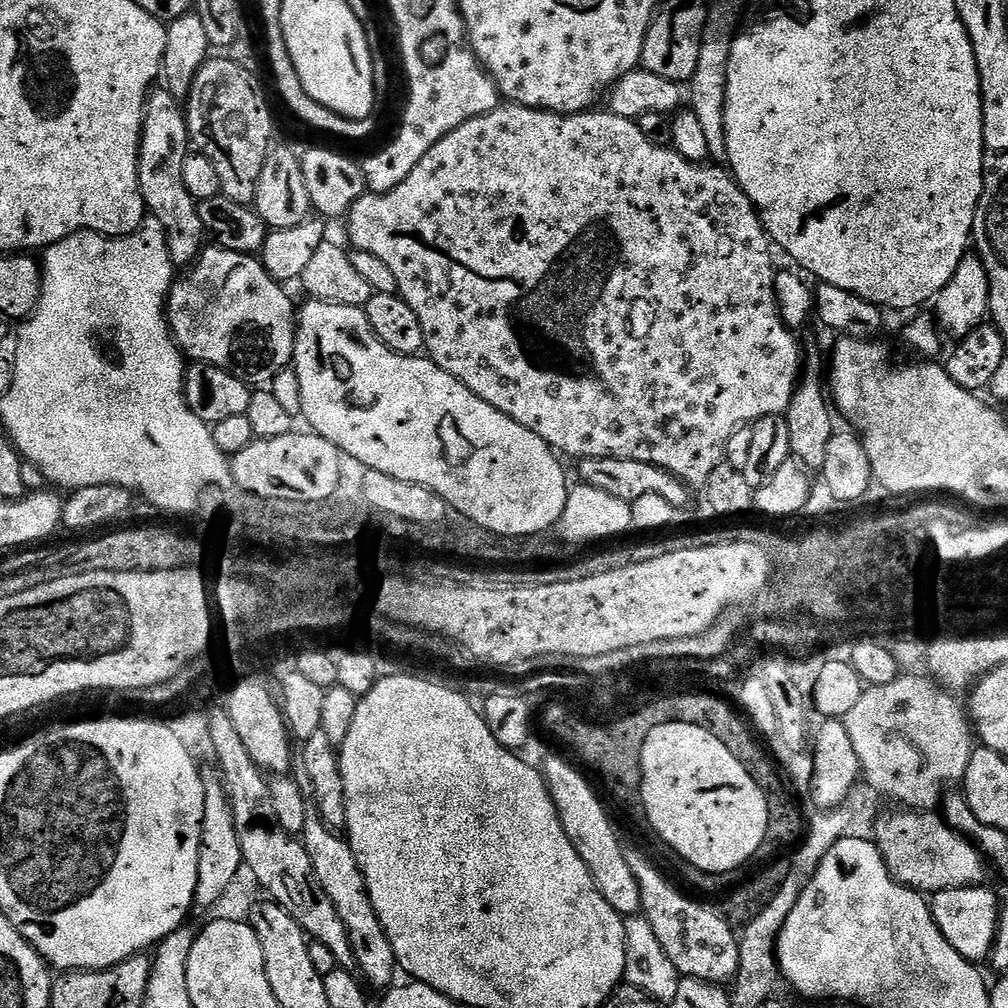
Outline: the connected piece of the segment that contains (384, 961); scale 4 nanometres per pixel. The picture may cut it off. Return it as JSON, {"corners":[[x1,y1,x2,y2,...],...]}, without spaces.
{"corners":[[315,810,309,811,302,839,306,854,310,854,310,862,314,862,314,874,318,874,318,882,322,882,322,890,330,894,330,902,334,902,334,910,338,910,338,918,342,918,342,923,350,934,350,946,354,950,359,975,369,985,372,983,379,990,387,989,395,981,392,979,398,976,394,946,390,946,390,938,386,938,386,930,374,910,374,902,370,902,366,878,362,878,354,850,339,831,327,828,320,821]]}

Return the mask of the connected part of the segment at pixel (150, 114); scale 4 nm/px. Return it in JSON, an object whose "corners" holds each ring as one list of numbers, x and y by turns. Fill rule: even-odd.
{"corners":[[163,86,149,91,148,100,144,103,144,125,140,135,138,182,145,209,150,213,151,219,162,222,166,246,170,250,172,263,176,266,195,264,206,247,200,205,190,194,190,190,186,190,186,182,182,179,182,165,186,163,189,154,185,105]]}

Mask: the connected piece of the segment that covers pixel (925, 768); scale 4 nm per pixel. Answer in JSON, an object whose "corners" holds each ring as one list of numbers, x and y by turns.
{"corners":[[902,674,886,686,865,687,857,695,854,710,850,710,843,721,850,734,850,742,854,742,854,751,858,753,863,783,866,782,874,791,897,800,900,803,897,805,905,809,936,810,941,807,946,789,959,785,970,766,974,751,974,728,965,705,963,708,957,697,941,688,931,677,918,674]]}

